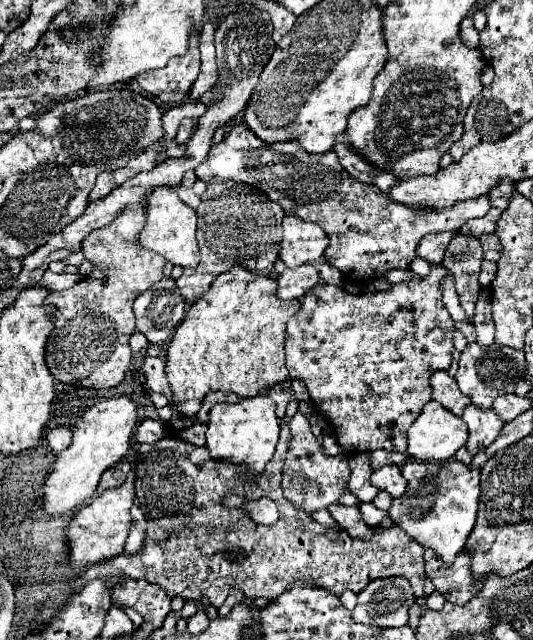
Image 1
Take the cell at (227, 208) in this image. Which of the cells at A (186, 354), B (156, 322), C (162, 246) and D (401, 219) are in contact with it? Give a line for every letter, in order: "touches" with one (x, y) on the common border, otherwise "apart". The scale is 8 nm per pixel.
A: touches (225, 271)
B: touches (180, 292)
C: touches (199, 252)
D: touches (255, 188)

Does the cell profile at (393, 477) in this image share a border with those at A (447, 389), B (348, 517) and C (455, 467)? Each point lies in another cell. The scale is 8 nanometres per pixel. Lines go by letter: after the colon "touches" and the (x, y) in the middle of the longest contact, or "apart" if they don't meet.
A: apart
B: apart
C: touches (406, 483)

